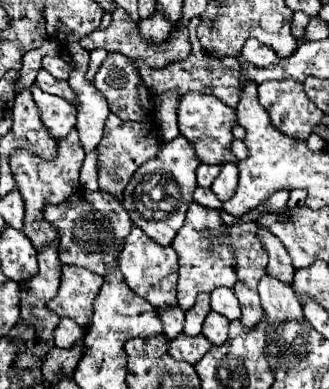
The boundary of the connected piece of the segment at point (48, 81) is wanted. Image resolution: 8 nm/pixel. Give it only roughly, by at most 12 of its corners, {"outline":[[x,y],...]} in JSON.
{"outline":[[45,69],[37,71],[35,85],[45,93],[59,95],[75,103],[75,93],[67,81],[51,77]]}

